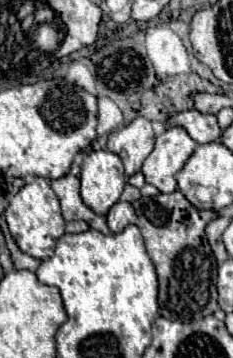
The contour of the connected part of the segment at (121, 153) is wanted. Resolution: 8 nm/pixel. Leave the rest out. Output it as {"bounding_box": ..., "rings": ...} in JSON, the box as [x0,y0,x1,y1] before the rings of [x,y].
{"bounding_box":[107,118,155,176],"rings":[[[135,118],[127,126],[109,134],[107,148],[123,160],[125,176],[141,170],[143,160],[155,146],[155,132],[147,118]]]}

